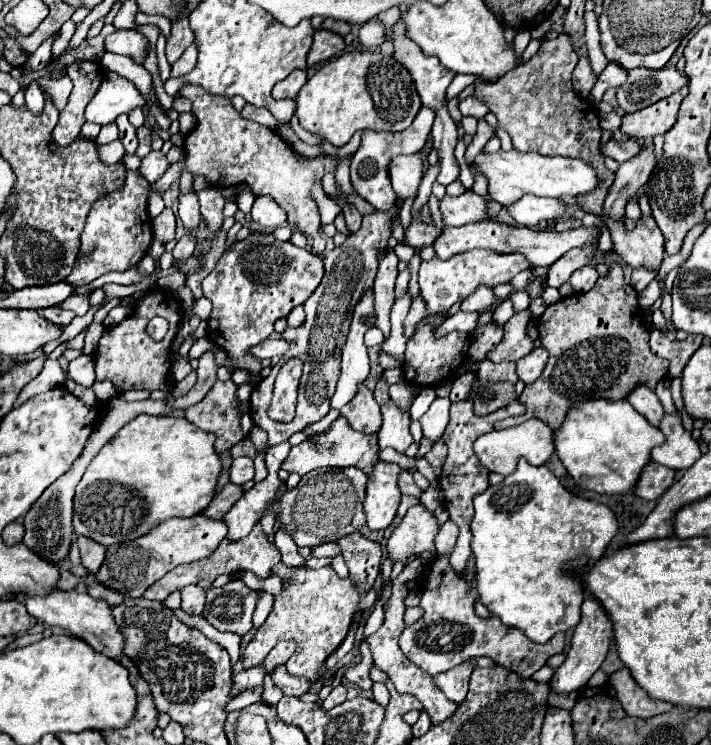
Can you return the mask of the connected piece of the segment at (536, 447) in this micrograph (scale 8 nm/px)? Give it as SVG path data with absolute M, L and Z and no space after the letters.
M529 418L519 426L507 428L507 430L493 430L489 434L479 436L479 440L475 442L475 454L481 460L481 464L489 470L489 472L497 472L503 476L509 476L515 466L517 460L523 456L527 458L527 462L531 466L543 466L547 462L547 458L553 454L555 444L553 444L553 430L547 428L541 420L537 418Z

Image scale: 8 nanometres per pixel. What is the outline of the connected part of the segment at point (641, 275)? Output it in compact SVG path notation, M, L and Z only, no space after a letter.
M638 267L633 269L631 275L630 285L640 293L643 291L647 285L658 276L657 271L649 271L644 267Z

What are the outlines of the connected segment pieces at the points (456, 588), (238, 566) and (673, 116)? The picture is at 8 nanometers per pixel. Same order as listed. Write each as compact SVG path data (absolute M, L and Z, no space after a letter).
M437 556L429 566L427 580L423 584L421 608L425 610L425 614L419 622L403 630L399 638L401 652L431 676L447 672L467 658L487 656L495 660L495 664L517 672L521 678L531 678L541 666L545 666L545 662L553 654L563 652L565 632L555 634L545 644L535 644L527 640L527 636L523 636L523 632L519 632L517 628L507 628L503 622L499 622L499 618L475 616L475 598L475 588L469 590L469 584L463 580L463 576L455 576L449 558Z
M257 522L255 528L253 528L245 538L235 540L235 542L223 540L223 544L219 544L219 548L217 548L211 556L207 556L207 560L199 560L199 562L195 562L195 564L185 564L183 568L175 568L175 570L171 570L171 572L167 572L167 576L163 576L161 580L157 580L143 596L145 596L147 600L159 600L159 602L161 602L161 600L165 600L171 592L181 590L181 588L185 588L185 586L189 586L189 584L195 584L195 586L199 586L199 588L203 588L203 590L209 590L209 588L213 586L213 582L215 582L217 576L221 576L221 574L231 574L231 572L245 572L245 570L251 570L251 572L257 574L259 578L267 578L269 572L271 572L271 568L273 568L277 562L281 562L281 552L277 550L277 546L273 546L273 544L269 542L267 534L263 532L261 524Z
M683 86L679 92L659 100L657 104L639 110L635 114L627 114L623 118L621 130L633 138L653 138L655 134L665 134L677 120L679 104L687 96L689 88Z

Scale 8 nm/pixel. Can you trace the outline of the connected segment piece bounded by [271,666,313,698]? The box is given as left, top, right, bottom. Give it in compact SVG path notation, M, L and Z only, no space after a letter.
M277 666L273 672L271 672L271 678L275 682L275 686L285 694L285 696L295 696L295 698L301 698L303 694L307 694L313 686L313 680L307 680L307 678L295 678L287 672L285 666Z

